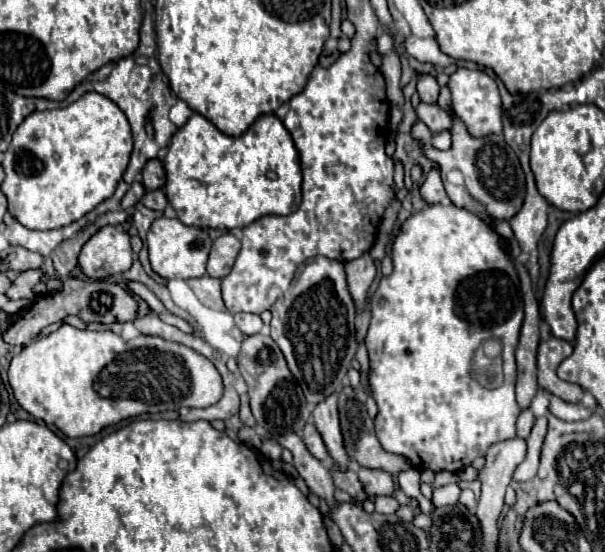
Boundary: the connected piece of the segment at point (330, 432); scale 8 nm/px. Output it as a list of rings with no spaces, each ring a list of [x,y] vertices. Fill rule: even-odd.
[[[337,394],[327,396],[327,400],[319,402],[313,410],[313,420],[317,424],[317,430],[331,454],[331,458],[335,460],[335,464],[339,468],[347,468],[349,464],[349,456],[345,452],[343,446],[343,436],[341,436],[341,428],[339,428],[339,416],[337,416]]]

